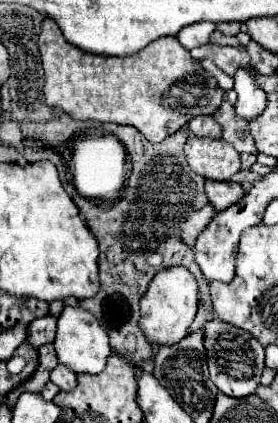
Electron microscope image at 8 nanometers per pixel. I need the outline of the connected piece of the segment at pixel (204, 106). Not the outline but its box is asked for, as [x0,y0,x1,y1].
[37,19,223,143]

